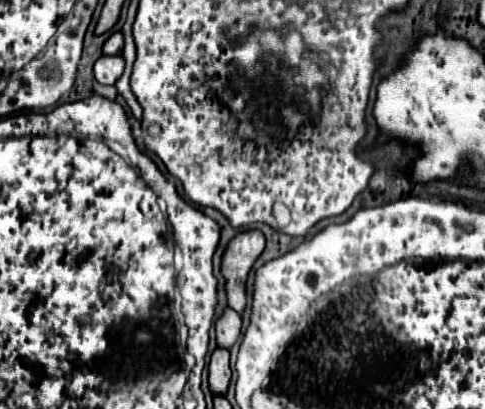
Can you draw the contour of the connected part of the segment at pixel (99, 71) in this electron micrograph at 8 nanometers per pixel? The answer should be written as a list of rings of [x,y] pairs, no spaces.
[[[101,56],[95,62],[95,78],[101,84],[115,84],[125,68],[123,56]]]

